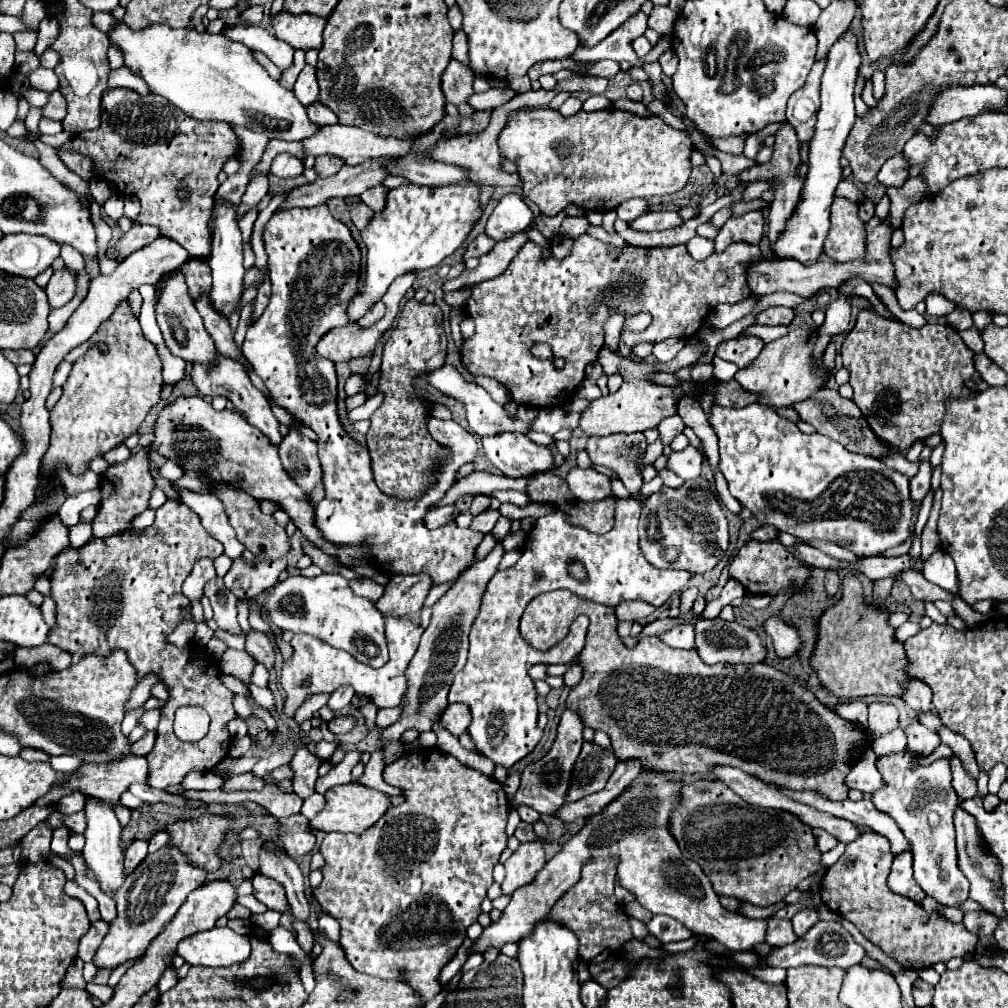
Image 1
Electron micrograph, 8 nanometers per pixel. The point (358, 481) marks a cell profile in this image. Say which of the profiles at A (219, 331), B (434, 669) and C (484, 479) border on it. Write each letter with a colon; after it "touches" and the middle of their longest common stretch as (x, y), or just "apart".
A: touches (244, 357)
B: touches (463, 570)
C: touches (443, 496)

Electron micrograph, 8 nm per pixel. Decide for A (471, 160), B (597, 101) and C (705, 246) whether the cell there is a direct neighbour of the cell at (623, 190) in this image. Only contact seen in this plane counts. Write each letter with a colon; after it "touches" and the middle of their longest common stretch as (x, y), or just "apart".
A: touches (502, 129)
B: touches (595, 110)
C: apart

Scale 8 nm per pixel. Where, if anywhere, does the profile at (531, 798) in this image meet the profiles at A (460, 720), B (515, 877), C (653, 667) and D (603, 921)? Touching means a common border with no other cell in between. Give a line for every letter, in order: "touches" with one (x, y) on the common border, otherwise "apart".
A: apart
B: apart
C: touches (576, 714)
D: apart

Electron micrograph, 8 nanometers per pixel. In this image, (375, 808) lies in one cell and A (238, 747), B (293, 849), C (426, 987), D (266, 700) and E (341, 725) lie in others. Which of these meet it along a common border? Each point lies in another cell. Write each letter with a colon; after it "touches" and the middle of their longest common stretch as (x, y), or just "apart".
A: apart
B: touches (310, 827)
C: touches (365, 830)
D: apart
E: apart

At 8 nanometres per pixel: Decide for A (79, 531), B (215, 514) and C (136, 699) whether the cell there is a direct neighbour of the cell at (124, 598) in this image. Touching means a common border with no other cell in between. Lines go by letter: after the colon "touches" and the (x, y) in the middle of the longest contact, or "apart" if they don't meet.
A: touches (79, 547)
B: touches (202, 524)
C: touches (149, 674)

